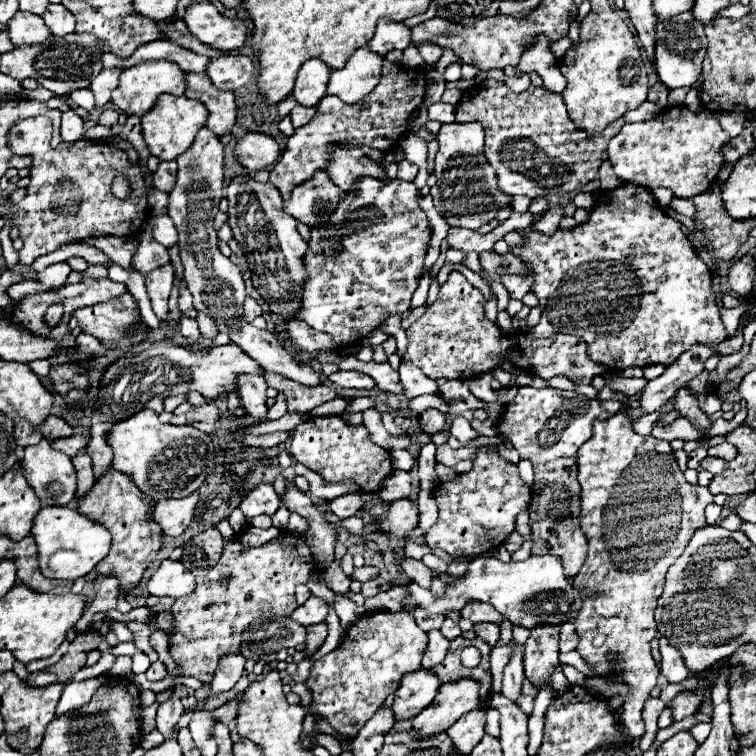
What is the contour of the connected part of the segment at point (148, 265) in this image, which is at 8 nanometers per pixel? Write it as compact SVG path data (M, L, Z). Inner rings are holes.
M144 231L144 235L140 235L138 251L136 251L134 257L132 257L132 267L134 267L134 271L146 275L148 271L162 267L162 265L166 265L168 261L170 261L168 249L166 249L164 245L160 245L158 241L154 241L148 231Z

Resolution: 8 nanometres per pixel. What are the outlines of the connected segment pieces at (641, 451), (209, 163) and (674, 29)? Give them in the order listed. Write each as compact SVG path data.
M616 413L606 421L596 421L594 435L580 447L576 463L578 483L582 487L580 527L590 543L586 563L572 581L576 591L584 595L582 609L574 621L580 635L576 651L598 677L628 685L630 691L622 705L620 725L630 739L640 739L644 735L644 721L640 713L644 701L650 697L650 691L656 687L660 673L650 653L650 641L656 637L656 599L662 593L668 567L684 553L684 547L688 545L688 539L694 535L694 531L706 527L704 509L714 501L714 495L708 491L708 487L690 485L686 481L668 441L658 441L654 437L642 437L634 433L632 419L626 413Z
M202 127L192 143L192 147L176 159L178 163L178 181L176 187L170 193L168 199L168 215L172 217L176 229L178 229L178 245L180 255L184 263L184 279L188 283L188 289L194 297L194 309L212 317L222 333L230 337L232 343L236 343L240 349L244 349L252 359L256 359L264 371L278 373L286 379L298 381L308 387L322 385L320 373L304 363L298 361L292 353L288 353L270 331L260 331L254 325L246 323L242 315L242 303L246 299L244 291L244 279L238 269L228 257L224 257L218 251L218 235L212 227L212 221L218 213L218 203L222 199L222 187L224 187L224 147L208 127Z
M680 13L672 19L656 19L656 47L654 47L654 67L660 83L670 89L692 87L702 71L702 61L706 57L706 35L704 25L692 19L692 13Z

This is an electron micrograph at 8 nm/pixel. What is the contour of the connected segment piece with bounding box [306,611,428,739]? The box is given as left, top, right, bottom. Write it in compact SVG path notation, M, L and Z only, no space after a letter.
M408 611L366 613L352 625L342 643L312 663L306 687L312 693L310 713L326 719L346 739L354 739L356 731L382 707L386 697L396 691L402 675L420 669L428 635L416 625Z

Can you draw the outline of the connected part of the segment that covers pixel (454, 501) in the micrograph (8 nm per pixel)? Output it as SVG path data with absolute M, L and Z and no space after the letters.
M480 447L474 457L474 467L448 483L438 483L434 499L440 517L428 531L428 547L438 547L450 557L468 557L500 547L514 531L518 515L528 507L532 491L518 473L518 467L506 461L496 449Z

